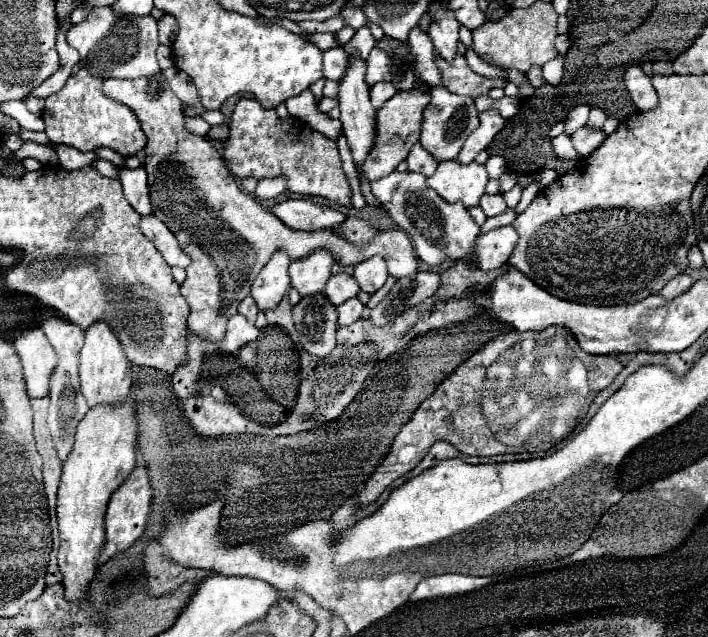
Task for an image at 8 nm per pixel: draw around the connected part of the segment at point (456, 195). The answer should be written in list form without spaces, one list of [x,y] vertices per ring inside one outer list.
[[[440,162],[428,178],[428,188],[434,188],[446,202],[462,202],[464,208],[472,208],[478,206],[486,182],[486,168],[478,162]]]

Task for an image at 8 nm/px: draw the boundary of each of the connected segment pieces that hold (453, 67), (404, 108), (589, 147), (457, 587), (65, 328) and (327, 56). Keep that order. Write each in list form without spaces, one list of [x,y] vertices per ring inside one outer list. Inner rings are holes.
[[[436,54],[436,64],[442,74],[442,84],[454,94],[466,94],[466,96],[474,98],[478,94],[486,94],[488,90],[492,90],[496,86],[502,88],[506,82],[506,80],[488,80],[484,76],[474,74],[462,54],[456,54],[456,58],[452,62],[448,62],[448,60],[440,58],[440,54]]]
[[[418,88],[398,92],[388,102],[384,102],[384,106],[376,112],[376,138],[372,150],[368,152],[368,158],[360,166],[356,166],[358,180],[366,178],[368,182],[374,182],[396,170],[396,166],[408,156],[410,148],[420,138],[420,118],[426,104],[428,104],[428,94],[424,94]]]
[[[582,126],[570,136],[572,146],[580,156],[590,156],[604,142],[604,138],[606,138],[604,130],[592,128],[592,126]]]
[[[444,574],[444,576],[428,576],[424,578],[416,590],[412,592],[412,598],[408,602],[424,602],[424,600],[438,600],[438,598],[454,598],[454,596],[464,596],[468,592],[474,592],[476,586],[482,586],[482,584],[476,584],[478,578],[474,576],[466,576],[466,574]]]
[[[50,316],[46,318],[40,328],[44,330],[44,334],[48,336],[56,356],[58,356],[58,364],[56,370],[52,370],[52,382],[50,382],[50,414],[48,414],[48,428],[52,432],[54,438],[54,446],[58,450],[58,458],[66,460],[72,444],[74,444],[74,432],[76,432],[76,424],[80,422],[80,418],[88,412],[88,404],[84,394],[80,392],[80,378],[78,378],[78,352],[84,344],[84,328],[76,326],[74,322],[68,322],[66,318],[58,318],[58,316]]]
[[[328,48],[322,52],[322,70],[330,80],[340,80],[346,70],[346,52],[344,48]]]

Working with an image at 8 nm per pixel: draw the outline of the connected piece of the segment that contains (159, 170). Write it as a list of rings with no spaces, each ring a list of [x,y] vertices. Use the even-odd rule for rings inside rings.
[[[158,76],[136,80],[110,78],[104,82],[104,92],[136,112],[148,138],[144,148],[144,168],[148,172],[154,216],[160,218],[172,234],[176,234],[182,250],[190,256],[186,280],[180,290],[190,306],[188,328],[192,332],[208,340],[224,338],[226,322],[236,314],[238,304],[250,294],[256,274],[278,248],[284,248],[290,258],[304,258],[316,248],[326,248],[346,266],[354,266],[360,260],[378,254],[386,260],[388,272],[396,278],[414,276],[418,272],[418,258],[402,230],[380,232],[370,246],[358,250],[336,238],[332,230],[300,232],[284,226],[284,222],[280,222],[280,218],[276,218],[268,208],[240,190],[238,182],[228,172],[224,158],[210,140],[194,136],[184,128],[184,106],[166,80]]]

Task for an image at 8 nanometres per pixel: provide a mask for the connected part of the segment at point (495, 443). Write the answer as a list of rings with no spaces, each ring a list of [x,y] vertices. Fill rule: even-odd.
[[[550,326],[532,332],[512,330],[492,338],[478,352],[466,358],[432,392],[432,396],[428,396],[426,402],[422,402],[416,408],[410,422],[406,422],[396,434],[384,464],[378,466],[378,470],[366,482],[366,488],[360,492],[360,502],[362,504],[374,502],[386,490],[386,486],[390,486],[396,478],[410,472],[426,456],[428,448],[438,440],[446,440],[470,456],[494,456],[506,452],[514,452],[514,454],[548,452],[550,448],[554,448],[558,442],[562,442],[572,434],[572,430],[586,416],[592,400],[620,374],[622,368],[624,366],[616,358],[602,358],[584,352],[576,344],[574,334],[570,334],[570,330],[562,326]]]

